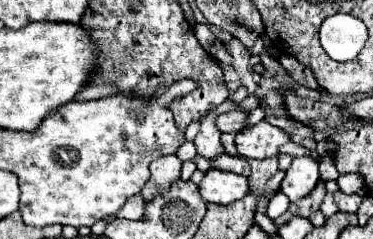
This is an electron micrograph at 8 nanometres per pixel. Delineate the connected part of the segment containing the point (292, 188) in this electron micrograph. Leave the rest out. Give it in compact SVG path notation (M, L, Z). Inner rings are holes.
M301 156L295 158L287 170L285 180L281 182L281 192L291 200L299 200L303 196L307 196L315 184L319 180L319 166L313 158L309 156Z

